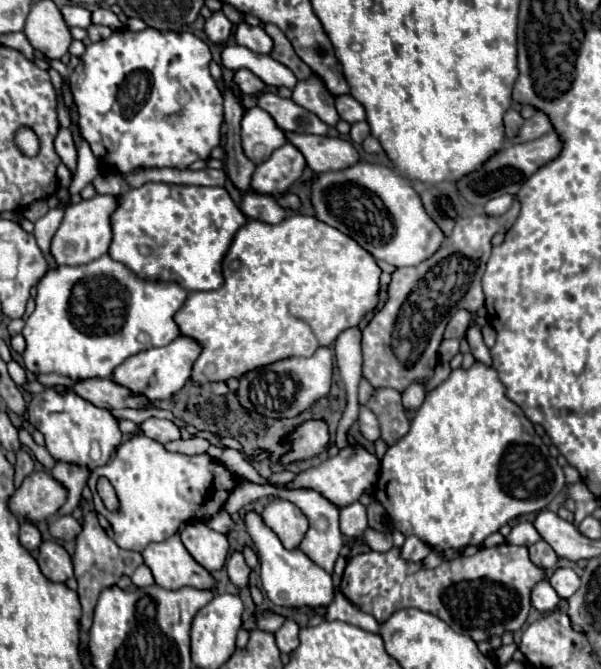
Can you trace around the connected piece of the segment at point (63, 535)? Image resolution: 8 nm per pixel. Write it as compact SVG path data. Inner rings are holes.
M58 517L56 521L50 523L50 533L58 539L76 539L76 535L80 533L80 523L74 517Z

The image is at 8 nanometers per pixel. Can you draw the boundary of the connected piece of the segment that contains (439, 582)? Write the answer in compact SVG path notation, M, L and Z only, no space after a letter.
M518 545L484 547L472 557L456 557L444 561L436 569L426 569L419 562L400 559L400 549L392 547L386 553L366 551L348 559L340 591L364 613L384 623L394 611L416 607L446 621L454 631L472 637L474 641L502 635L504 631L516 633L528 619L530 591L544 579L544 571L528 559L528 549Z

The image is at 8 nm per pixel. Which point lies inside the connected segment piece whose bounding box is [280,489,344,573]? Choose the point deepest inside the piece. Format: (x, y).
(323, 542)

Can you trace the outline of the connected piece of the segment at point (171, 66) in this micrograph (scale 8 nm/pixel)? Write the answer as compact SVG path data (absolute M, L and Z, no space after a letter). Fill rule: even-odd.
M122 29L122 31L114 31L110 39L104 39L104 41L98 41L98 43L90 43L84 51L84 55L80 57L80 63L78 67L72 71L70 75L70 89L72 89L72 95L74 95L74 105L78 109L78 127L80 127L80 135L82 139L88 141L92 153L96 159L100 159L104 163L104 167L108 169L116 169L122 177L130 175L130 173L136 173L138 169L160 169L160 167L176 167L176 169L188 169L194 161L198 159L208 159L212 149L220 145L220 139L222 139L222 121L224 121L224 97L216 85L216 81L212 79L210 75L210 49L208 45L198 39L194 33L186 33L186 31L168 31L168 33L160 33L156 29L144 29L144 31L128 31L128 29Z

